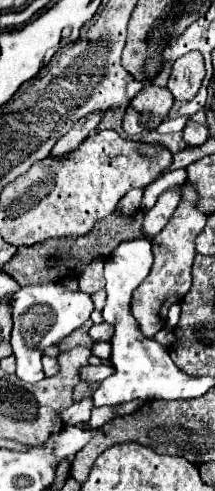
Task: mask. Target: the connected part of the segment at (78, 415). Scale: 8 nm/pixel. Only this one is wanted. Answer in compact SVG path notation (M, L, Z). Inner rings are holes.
M92 395L90 397L84 397L80 403L74 403L72 407L68 407L66 411L62 411L60 419L66 423L66 425L82 425L90 419L90 411L92 411Z

